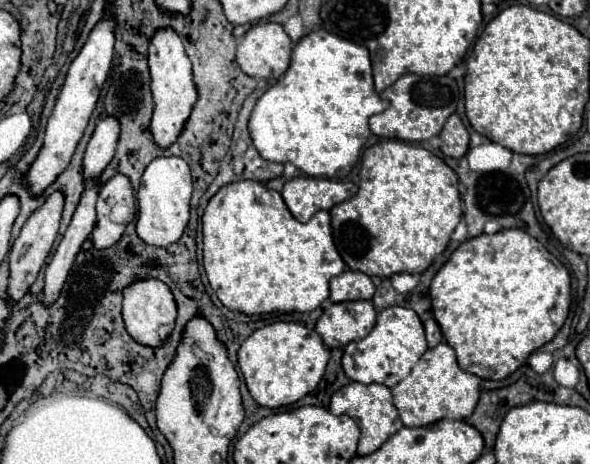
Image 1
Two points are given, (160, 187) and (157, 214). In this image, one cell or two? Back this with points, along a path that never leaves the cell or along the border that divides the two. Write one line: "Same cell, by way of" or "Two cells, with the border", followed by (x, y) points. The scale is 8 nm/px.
Same cell, by way of (163, 202)

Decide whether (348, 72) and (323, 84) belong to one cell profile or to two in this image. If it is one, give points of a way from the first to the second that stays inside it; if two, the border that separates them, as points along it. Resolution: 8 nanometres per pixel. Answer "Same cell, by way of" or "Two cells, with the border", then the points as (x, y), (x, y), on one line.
Same cell, by way of (338, 88)

